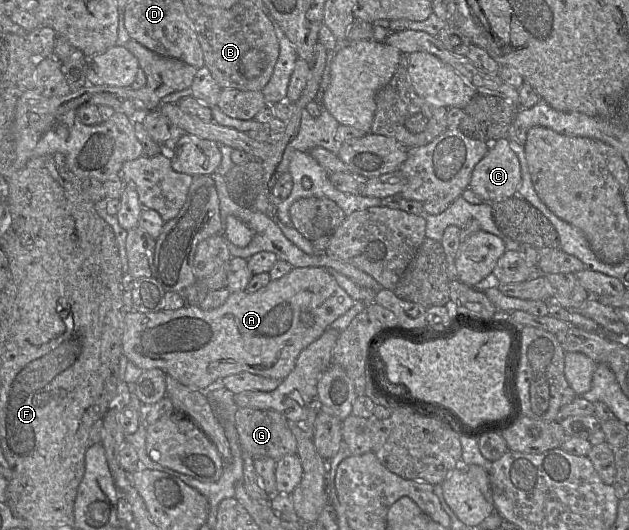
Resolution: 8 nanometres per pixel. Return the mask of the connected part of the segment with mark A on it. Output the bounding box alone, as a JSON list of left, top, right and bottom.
[122,267,354,392]

